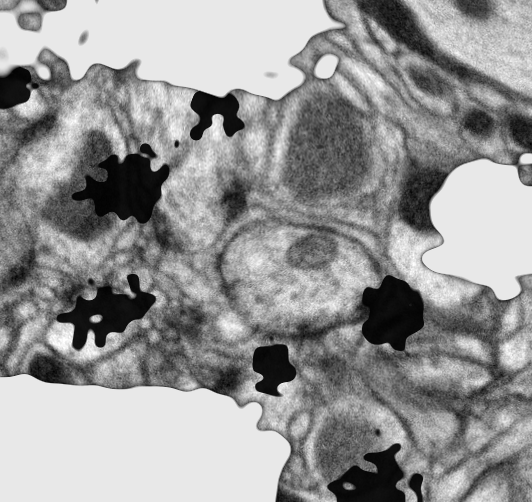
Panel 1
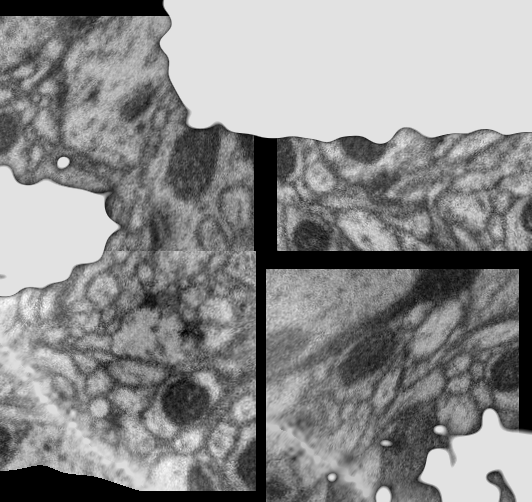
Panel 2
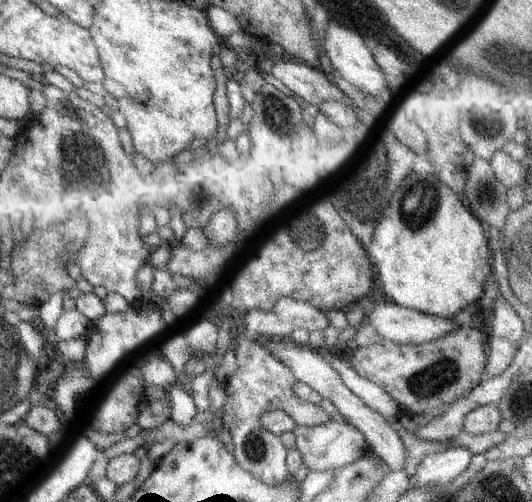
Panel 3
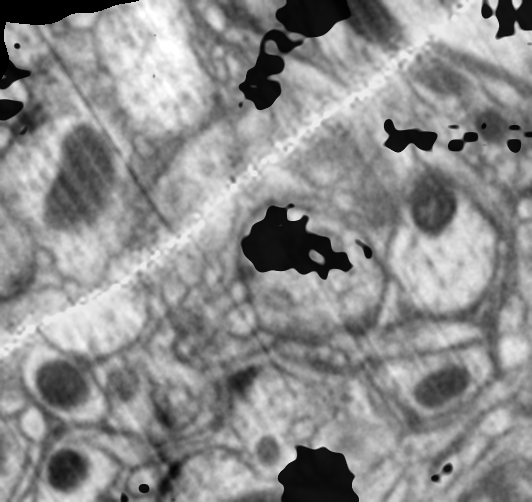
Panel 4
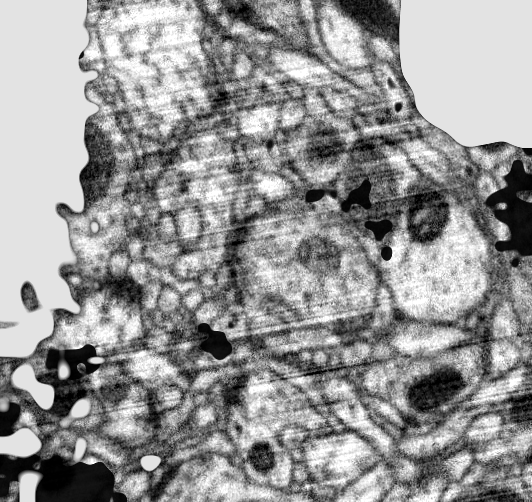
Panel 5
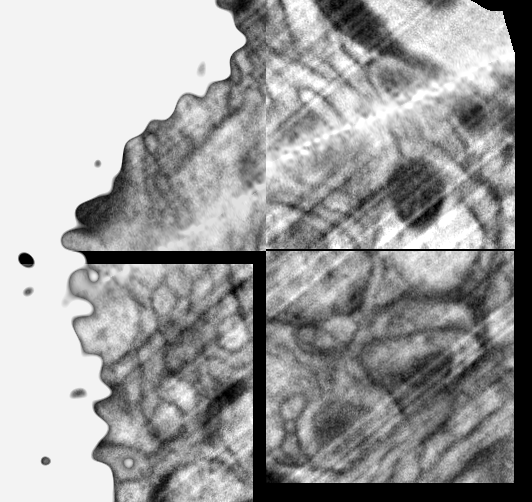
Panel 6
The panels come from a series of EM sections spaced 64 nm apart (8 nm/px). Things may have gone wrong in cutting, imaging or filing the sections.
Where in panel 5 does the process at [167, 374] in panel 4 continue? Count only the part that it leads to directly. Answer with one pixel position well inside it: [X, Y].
[150, 370]

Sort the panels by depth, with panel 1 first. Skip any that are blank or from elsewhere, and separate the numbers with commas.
1, 6, 4, 5, 3, 2

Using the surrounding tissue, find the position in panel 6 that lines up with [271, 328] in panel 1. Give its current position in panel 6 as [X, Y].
[270, 313]

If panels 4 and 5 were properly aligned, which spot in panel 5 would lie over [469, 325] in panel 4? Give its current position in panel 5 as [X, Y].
[463, 330]

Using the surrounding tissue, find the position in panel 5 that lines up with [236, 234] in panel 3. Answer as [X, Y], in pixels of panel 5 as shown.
[203, 216]

